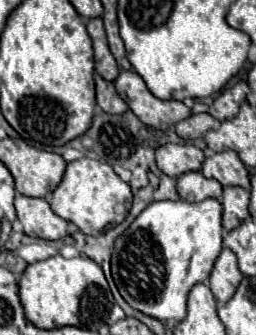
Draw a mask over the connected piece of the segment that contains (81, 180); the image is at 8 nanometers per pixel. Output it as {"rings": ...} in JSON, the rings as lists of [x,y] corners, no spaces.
{"rings":[[[68,144],[61,147],[48,146],[48,151],[60,154],[67,163],[72,162],[68,163],[60,185],[50,195],[50,207],[56,215],[74,223],[86,235],[100,235],[116,223],[124,221],[132,207],[132,191],[130,185],[124,183],[108,163],[88,159],[84,153]]]}

